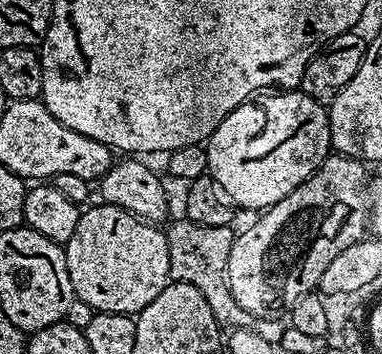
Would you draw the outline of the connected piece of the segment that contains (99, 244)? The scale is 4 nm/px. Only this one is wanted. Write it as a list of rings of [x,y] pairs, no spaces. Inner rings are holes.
[[[90,204],[90,209],[86,208],[82,212],[79,224],[75,227],[75,235],[71,235],[71,239],[63,247],[74,298],[87,303],[99,313],[136,315],[143,312],[147,303],[151,303],[151,299],[155,299],[155,295],[159,295],[159,291],[163,291],[170,284],[166,230],[114,205],[96,204]]]

